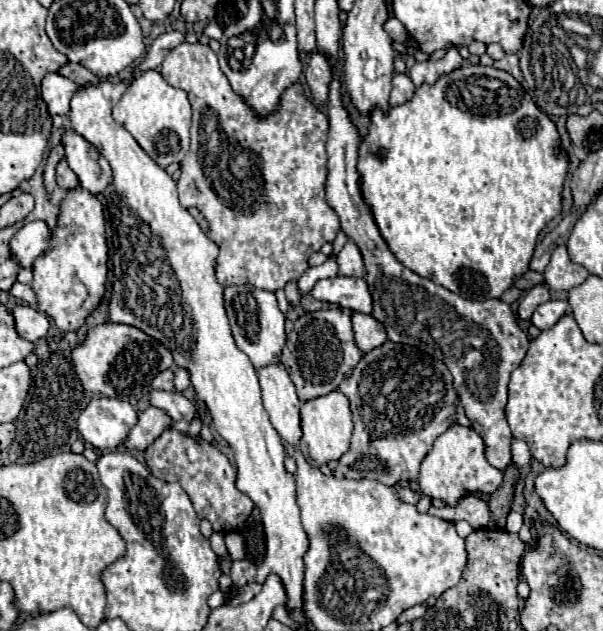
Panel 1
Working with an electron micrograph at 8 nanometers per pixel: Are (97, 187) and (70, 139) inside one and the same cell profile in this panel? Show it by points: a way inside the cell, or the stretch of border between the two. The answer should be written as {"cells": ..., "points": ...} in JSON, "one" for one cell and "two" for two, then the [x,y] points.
{"cells":"one","points":[[80,144]]}

